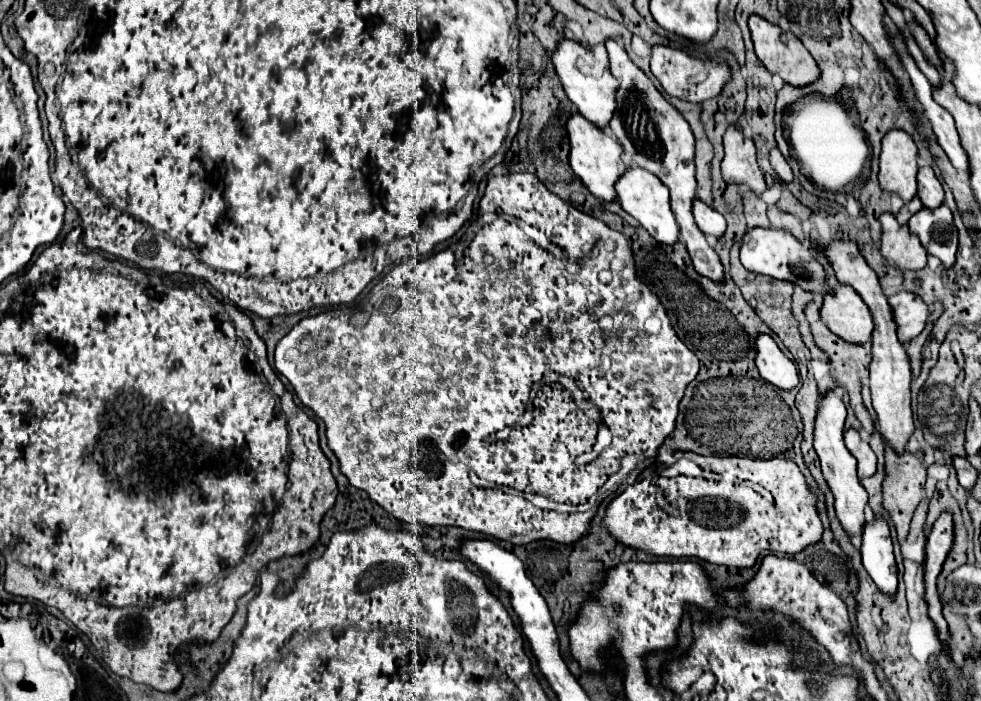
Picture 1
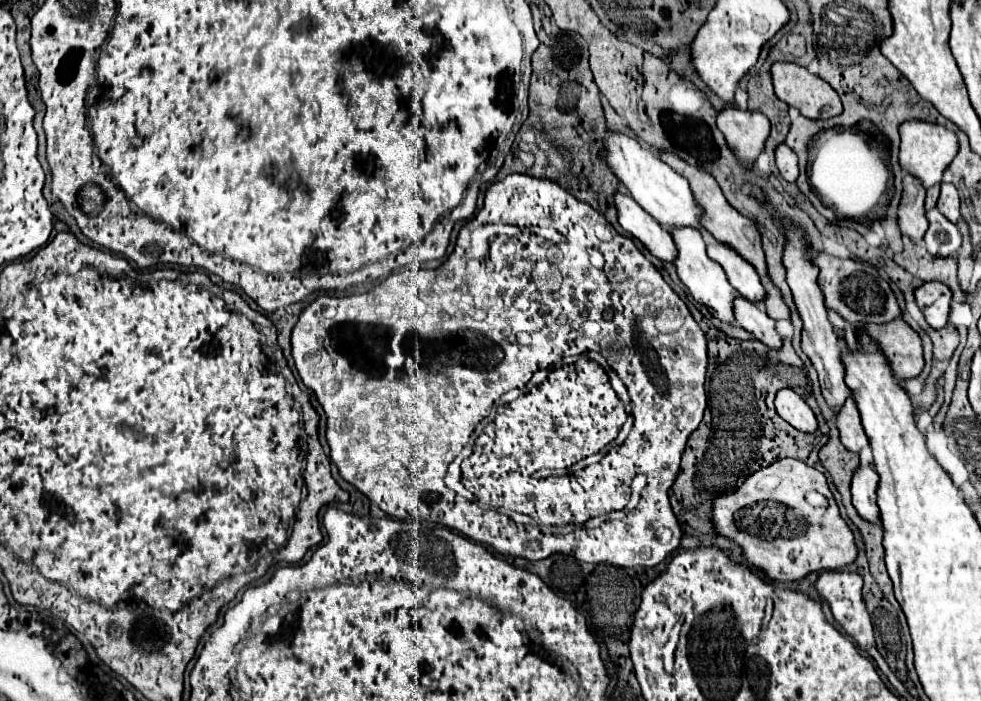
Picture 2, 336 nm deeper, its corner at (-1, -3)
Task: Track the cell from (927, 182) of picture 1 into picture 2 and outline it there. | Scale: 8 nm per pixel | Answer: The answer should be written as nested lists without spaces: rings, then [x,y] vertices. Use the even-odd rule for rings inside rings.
[[[941,183],[941,195],[937,201],[937,209],[953,223],[959,219],[959,195],[951,183]]]

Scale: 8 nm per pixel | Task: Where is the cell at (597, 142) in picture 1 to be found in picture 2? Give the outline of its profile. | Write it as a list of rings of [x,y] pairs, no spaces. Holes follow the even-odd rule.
[[[625,189],[615,191],[615,209],[619,217],[619,225],[633,237],[637,237],[651,255],[655,255],[661,261],[673,261],[677,255],[675,243],[665,231],[645,209],[641,209],[639,203],[633,201],[633,197]]]

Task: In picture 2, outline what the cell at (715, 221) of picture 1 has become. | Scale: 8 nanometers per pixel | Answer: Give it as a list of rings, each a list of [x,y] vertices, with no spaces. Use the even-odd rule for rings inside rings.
[[[713,241],[707,245],[707,255],[723,267],[729,283],[739,291],[739,295],[753,303],[765,299],[765,287],[761,285],[759,273],[753,271],[753,267],[749,267],[749,263],[745,263],[737,251],[725,243]]]

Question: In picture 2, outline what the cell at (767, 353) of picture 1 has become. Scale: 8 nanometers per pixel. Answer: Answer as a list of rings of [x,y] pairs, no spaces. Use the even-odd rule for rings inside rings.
[[[789,387],[777,391],[775,409],[777,409],[779,417],[783,417],[789,425],[793,425],[799,431],[809,433],[809,431],[815,431],[817,429],[817,419],[813,415],[811,407],[803,401],[803,397],[799,397]]]

